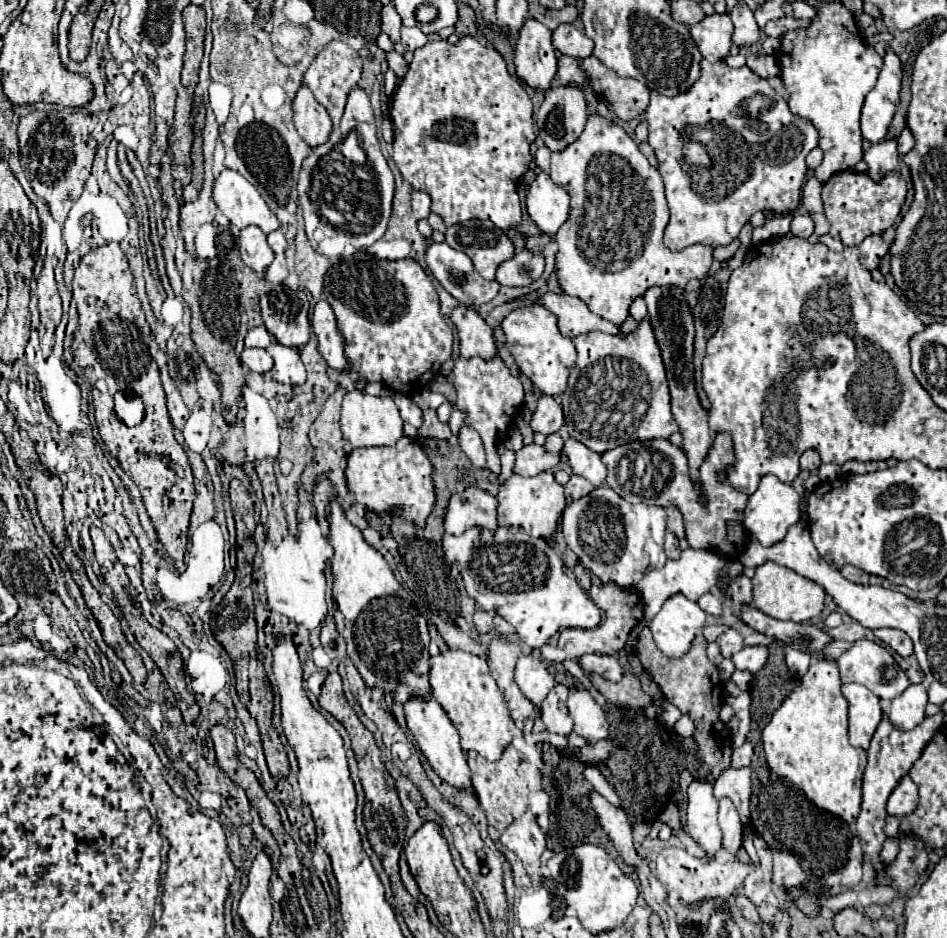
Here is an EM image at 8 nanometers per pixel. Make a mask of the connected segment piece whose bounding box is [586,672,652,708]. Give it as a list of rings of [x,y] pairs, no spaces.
[[[586,672],[586,676],[590,678],[592,686],[606,696],[608,702],[616,704],[616,706],[624,706],[624,708],[642,708],[652,704],[652,698],[648,694],[642,692],[640,686],[640,678],[634,674],[626,674],[620,682],[608,682],[604,678],[600,678],[598,674],[590,674]]]

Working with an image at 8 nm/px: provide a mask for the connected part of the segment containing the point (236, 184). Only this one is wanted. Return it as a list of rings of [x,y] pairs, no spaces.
[[[224,168],[214,182],[214,202],[220,212],[238,230],[246,226],[260,226],[264,234],[280,228],[278,218],[272,214],[260,192],[238,172]]]

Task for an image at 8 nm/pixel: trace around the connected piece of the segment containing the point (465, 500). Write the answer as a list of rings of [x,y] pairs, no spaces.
[[[468,486],[450,498],[446,508],[446,534],[462,534],[472,526],[486,530],[498,530],[496,498],[482,488]]]

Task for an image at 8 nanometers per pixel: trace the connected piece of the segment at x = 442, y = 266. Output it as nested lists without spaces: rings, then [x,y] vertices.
[[[446,242],[432,244],[426,250],[426,264],[434,278],[462,304],[480,306],[490,302],[500,284],[484,280],[472,266],[472,260],[458,250],[452,250]]]

